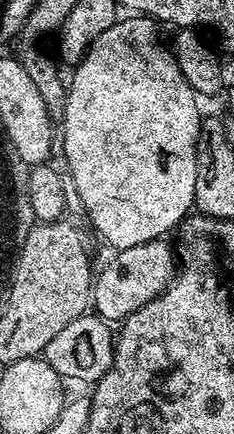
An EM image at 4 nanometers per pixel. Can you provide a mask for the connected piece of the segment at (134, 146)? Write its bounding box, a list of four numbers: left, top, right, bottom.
[62,16,202,250]

